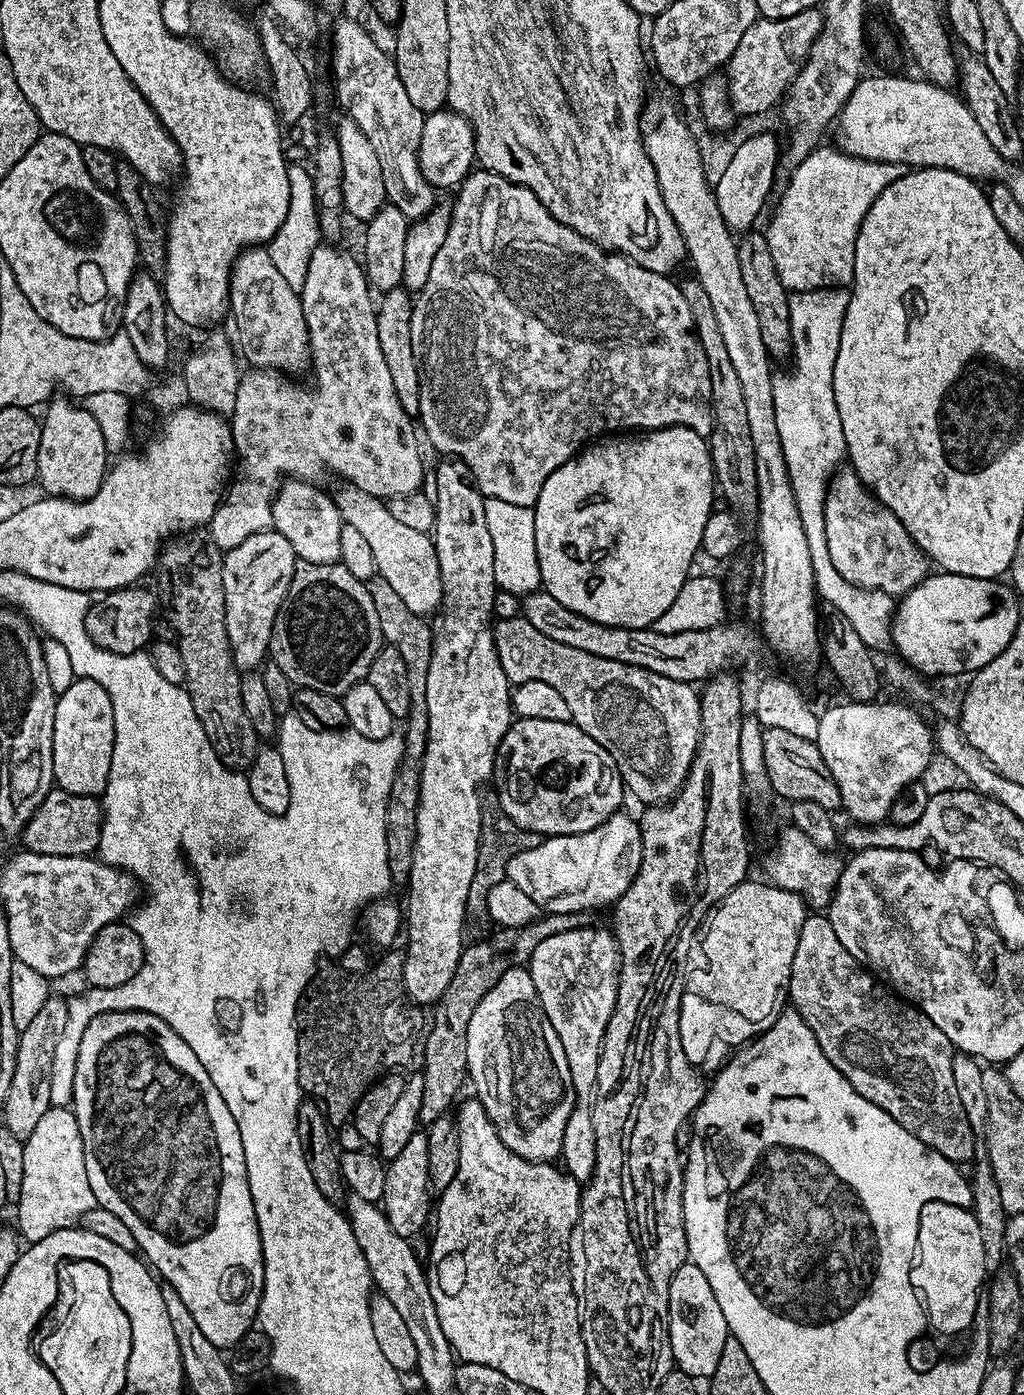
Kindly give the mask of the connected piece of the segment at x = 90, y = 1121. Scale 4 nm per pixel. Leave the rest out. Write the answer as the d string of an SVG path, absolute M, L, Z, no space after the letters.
M103 1012L93 1018L90 1026L86 1026L82 1042L78 1042L78 1062L74 1066L70 1107L78 1118L78 1130L82 1130L82 1142L86 1150L86 1178L91 1199L99 1207L110 1210L110 1214L114 1214L114 1218L118 1218L122 1226L126 1226L126 1230L134 1234L134 1242L143 1259L159 1273L165 1285L177 1289L178 1298L186 1304L207 1341L221 1350L233 1348L247 1332L253 1331L257 1323L264 1289L264 1259L250 1182L246 1174L242 1134L238 1134L238 1122L232 1120L230 1106L226 1106L222 1094L218 1094L218 1086L210 1082L206 1066L198 1062L194 1050L190 1050L190 1046L186 1046L186 1042L182 1042L182 1038L174 1034L174 1030L166 1022L162 1022L162 1018L149 1012Z

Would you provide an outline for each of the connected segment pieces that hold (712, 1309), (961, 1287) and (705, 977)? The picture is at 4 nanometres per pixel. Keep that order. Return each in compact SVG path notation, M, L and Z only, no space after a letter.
M685 1262L672 1275L668 1287L666 1323L675 1367L693 1378L711 1378L714 1370L718 1370L718 1358L722 1358L722 1346L726 1346L726 1338L730 1333L726 1318L722 1318L722 1310L718 1307L718 1298L714 1298L714 1290L710 1290L706 1274L702 1274L696 1264Z
M926 1202L918 1222L916 1255L912 1261L910 1278L916 1287L922 1312L933 1316L932 1324L944 1336L967 1333L982 1304L982 1289L986 1284L986 1258L982 1230L971 1208L947 1202Z
M746 878L734 886L734 890L730 890L730 894L726 894L726 898L708 913L702 935L692 941L688 951L684 993L680 999L680 1036L684 1039L688 1061L708 1074L724 1067L730 1050L770 1030L785 1011L794 950L798 950L798 934L810 915L808 905L798 894L782 890L763 879L752 879Z

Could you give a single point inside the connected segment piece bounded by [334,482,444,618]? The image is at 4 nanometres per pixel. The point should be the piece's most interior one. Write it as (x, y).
(407, 558)

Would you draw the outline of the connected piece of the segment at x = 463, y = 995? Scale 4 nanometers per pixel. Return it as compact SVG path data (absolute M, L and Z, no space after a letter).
M549 912L541 915L526 926L513 928L497 927L496 932L489 934L485 940L477 944L469 943L458 958L458 966L454 970L454 978L450 978L450 986L434 1005L433 1026L429 1036L425 1038L424 1063L422 1073L425 1086L420 1107L420 1124L433 1124L439 1116L449 1111L452 1099L460 1092L460 1087L469 1079L466 1062L466 1030L470 1030L470 1018L474 1010L478 1010L478 1002L490 994L490 990L506 974L506 970L527 965L531 961L534 950L538 950L538 942L546 942L554 934L566 934L566 930L593 927L592 912Z

